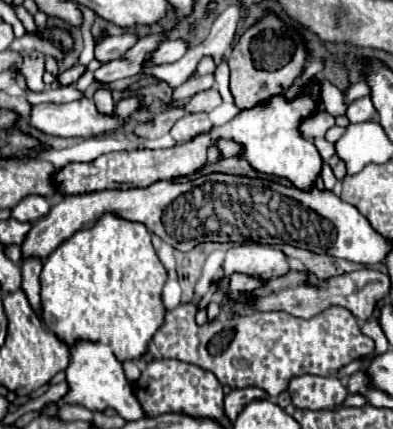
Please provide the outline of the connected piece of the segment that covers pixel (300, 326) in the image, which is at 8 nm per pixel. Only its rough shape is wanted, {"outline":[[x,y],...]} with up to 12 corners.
{"outline":[[194,303],[154,335],[164,359],[272,399],[374,351],[344,307],[196,325]]}

